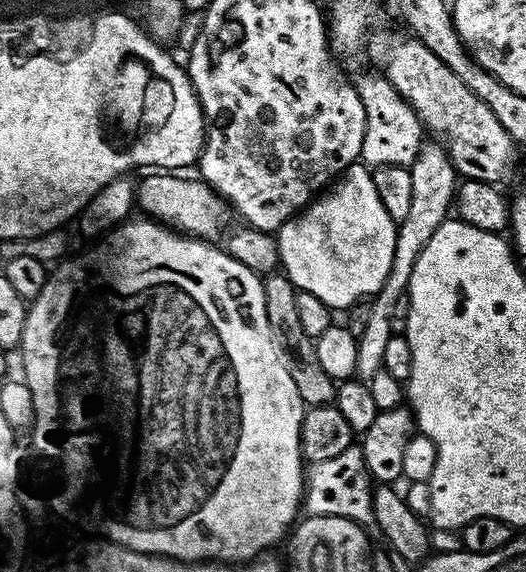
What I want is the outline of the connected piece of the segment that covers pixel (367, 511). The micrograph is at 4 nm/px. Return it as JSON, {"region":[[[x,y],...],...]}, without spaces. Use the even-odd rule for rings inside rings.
{"region":[[[354,444],[333,459],[313,462],[305,473],[305,490],[302,508],[307,517],[336,515],[359,523],[369,537],[381,539],[381,529],[373,512],[374,480],[365,467],[364,451]]]}

